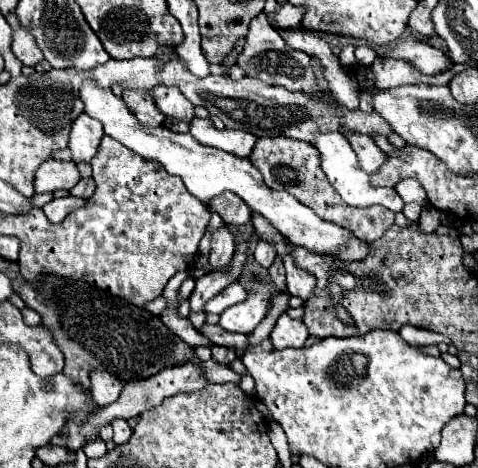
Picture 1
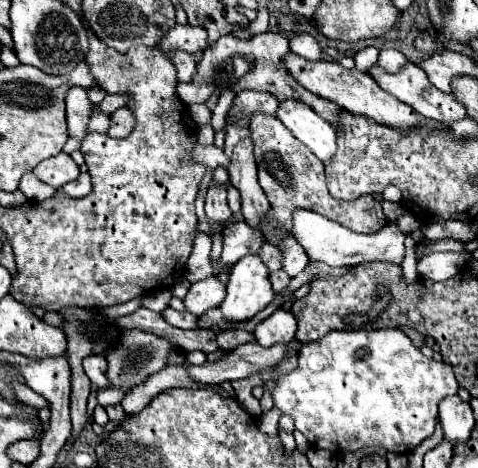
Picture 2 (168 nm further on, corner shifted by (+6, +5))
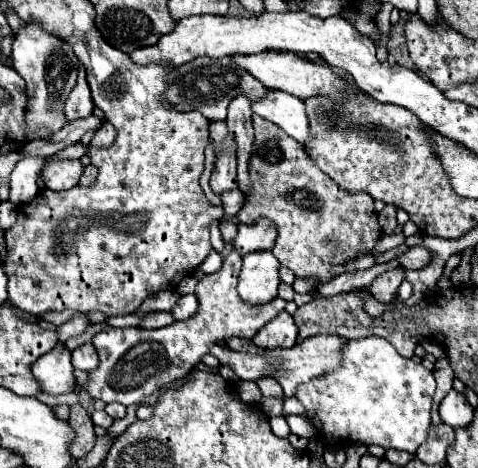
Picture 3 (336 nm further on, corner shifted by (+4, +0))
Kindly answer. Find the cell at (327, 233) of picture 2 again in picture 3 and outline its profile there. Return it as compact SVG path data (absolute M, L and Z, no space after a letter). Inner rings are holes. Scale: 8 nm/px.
M411 247L407 253L395 257L403 269L423 269L431 261L431 253L425 247Z

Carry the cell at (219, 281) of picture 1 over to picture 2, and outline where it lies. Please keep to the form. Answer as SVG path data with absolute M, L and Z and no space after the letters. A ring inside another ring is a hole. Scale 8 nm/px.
M233 222L223 228L223 254L221 266L233 266L247 254L257 254L265 242L259 230L253 230L247 222Z

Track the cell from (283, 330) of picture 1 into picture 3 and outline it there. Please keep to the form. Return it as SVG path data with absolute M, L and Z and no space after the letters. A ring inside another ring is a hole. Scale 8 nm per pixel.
M281 311L273 321L269 321L255 337L253 343L261 349L271 347L293 347L297 341L297 327L287 311Z

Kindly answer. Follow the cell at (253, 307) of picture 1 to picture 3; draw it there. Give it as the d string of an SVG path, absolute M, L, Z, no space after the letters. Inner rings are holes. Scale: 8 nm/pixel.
M257 251L255 255L245 255L243 257L243 267L239 275L239 285L237 293L241 301L251 303L251 305L265 305L277 297L277 287L279 287L279 261L271 255L271 251Z

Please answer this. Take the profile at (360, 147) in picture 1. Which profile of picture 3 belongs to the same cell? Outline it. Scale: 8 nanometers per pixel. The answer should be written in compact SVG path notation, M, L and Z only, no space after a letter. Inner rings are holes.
M199 57L183 67L177 67L177 71L179 75L175 77L175 83L171 83L171 91L167 91L169 103L179 111L199 111L201 115L209 117L209 121L225 121L227 107L239 93L251 103L267 95L267 87L263 87L263 83L251 73L241 69L231 57Z

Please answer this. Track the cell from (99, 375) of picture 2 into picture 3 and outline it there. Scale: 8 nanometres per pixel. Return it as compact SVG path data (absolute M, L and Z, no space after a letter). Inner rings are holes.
M91 343L81 345L73 351L73 367L81 371L93 371L99 365L99 355Z

